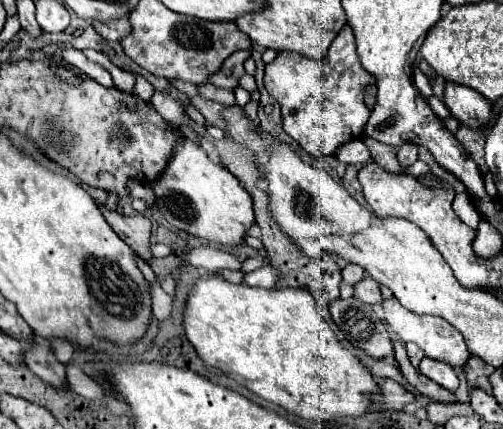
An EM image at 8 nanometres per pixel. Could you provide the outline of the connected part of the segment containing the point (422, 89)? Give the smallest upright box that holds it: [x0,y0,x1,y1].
[415,69,433,99]

